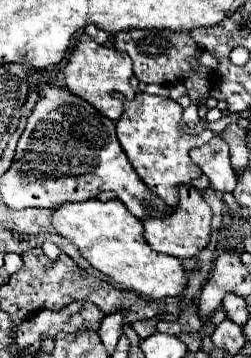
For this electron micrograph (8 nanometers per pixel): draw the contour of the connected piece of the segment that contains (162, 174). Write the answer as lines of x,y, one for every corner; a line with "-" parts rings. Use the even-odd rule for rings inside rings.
146,92
136,94
134,100
124,100
122,94
114,94
122,100
124,112
116,120
116,134
122,150
126,152
132,168
140,176
140,180
168,206
176,206
178,202
178,186
188,184
194,178
202,176
202,170
190,160
188,152
209,142
214,133
204,129
199,134
189,134
180,130
182,106
164,96
150,96

